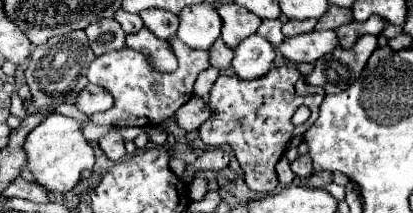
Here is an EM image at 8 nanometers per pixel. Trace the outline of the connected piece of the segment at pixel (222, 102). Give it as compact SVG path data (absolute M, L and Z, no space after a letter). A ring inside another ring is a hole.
M283 65L271 69L267 75L243 81L237 75L225 77L221 75L209 95L211 105L211 117L199 127L199 137L205 145L231 145L235 151L235 157L245 173L245 183L251 191L257 193L271 193L279 181L275 175L275 165L283 157L287 145L293 137L303 135L317 119L319 105L323 101L321 95L307 95L301 97L295 93L295 83L301 79L301 73L297 65ZM299 105L307 105L311 109L311 117L305 125L295 127L291 123L291 117Z

